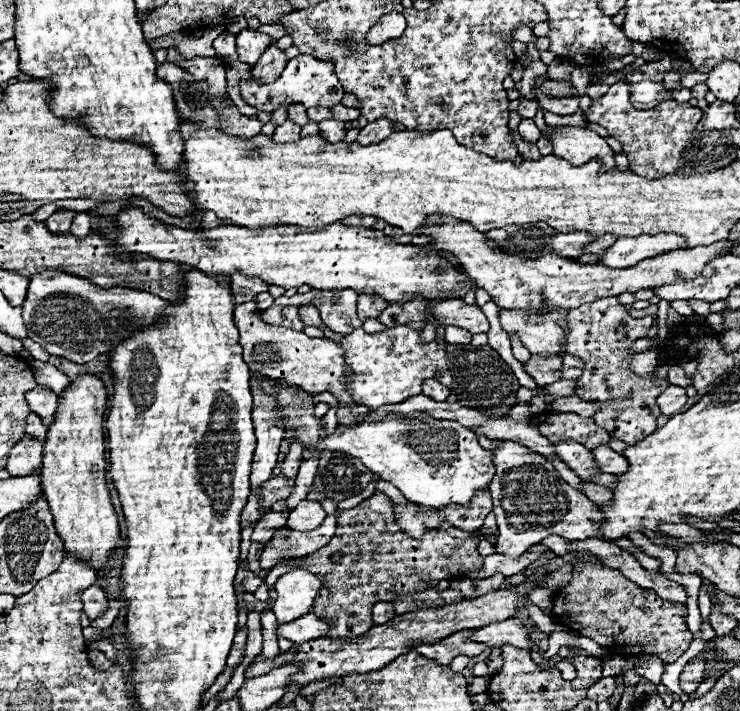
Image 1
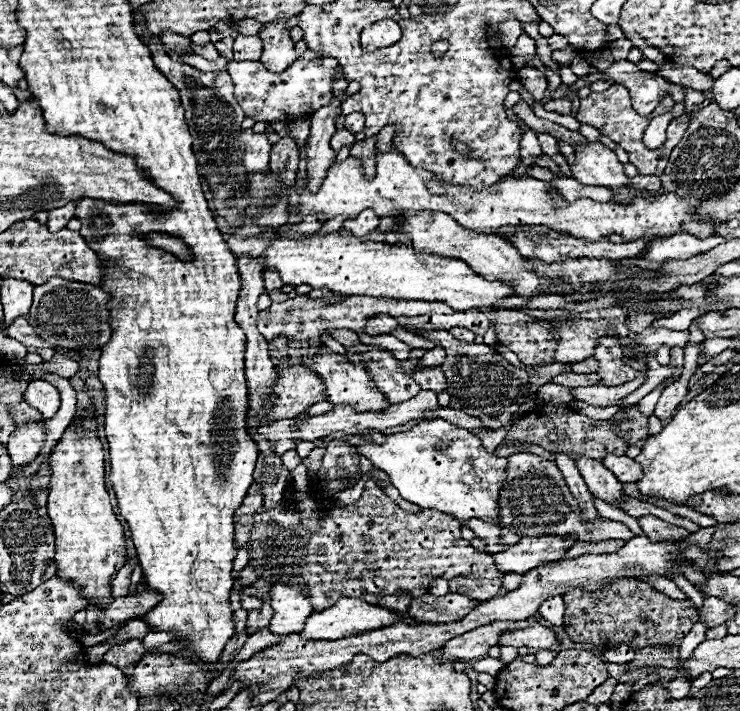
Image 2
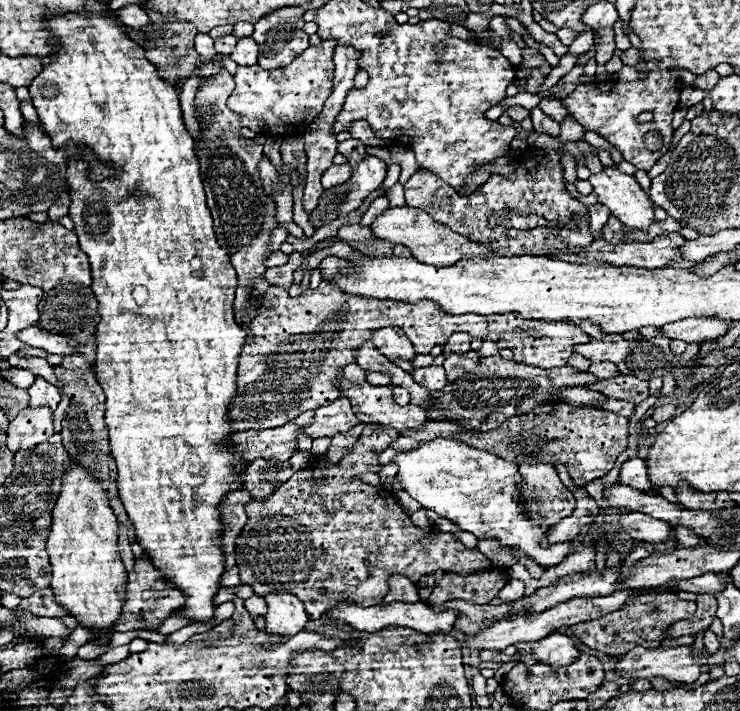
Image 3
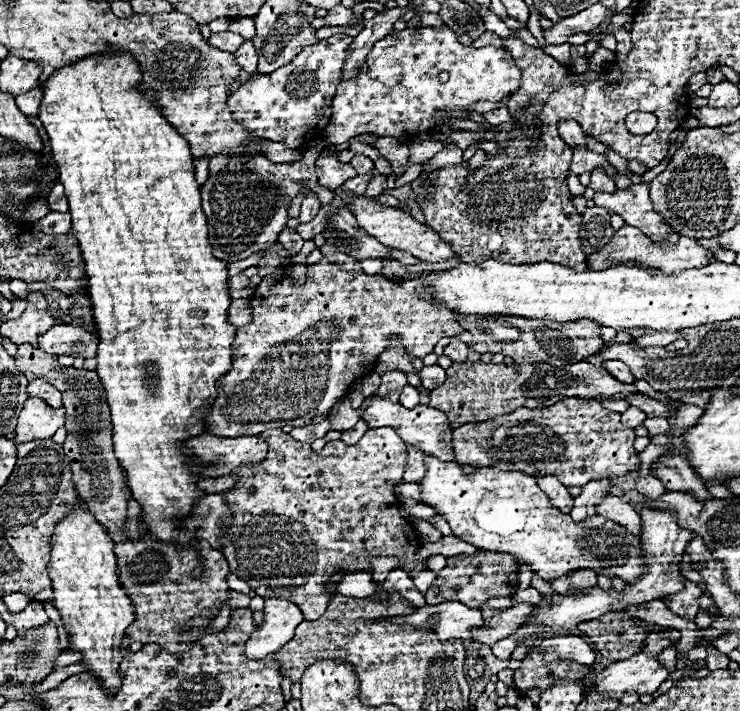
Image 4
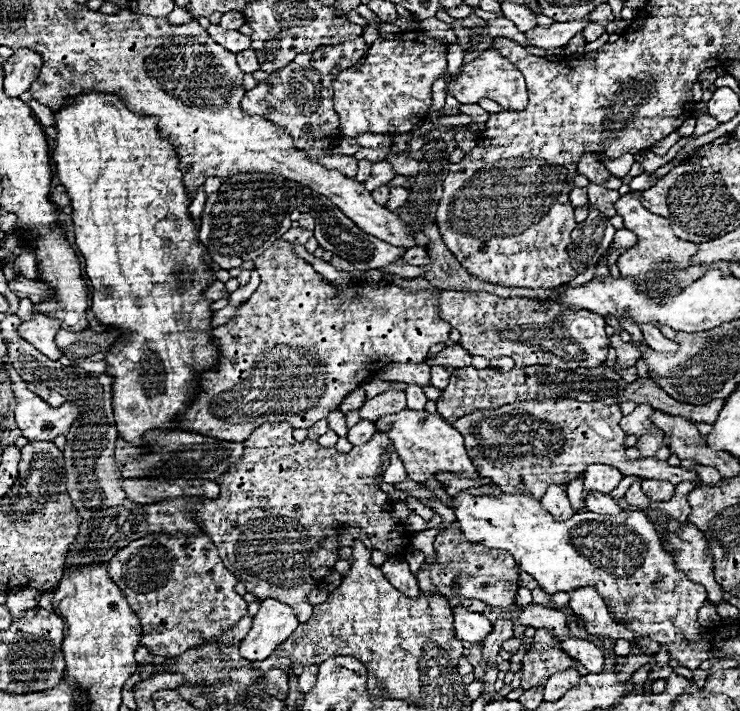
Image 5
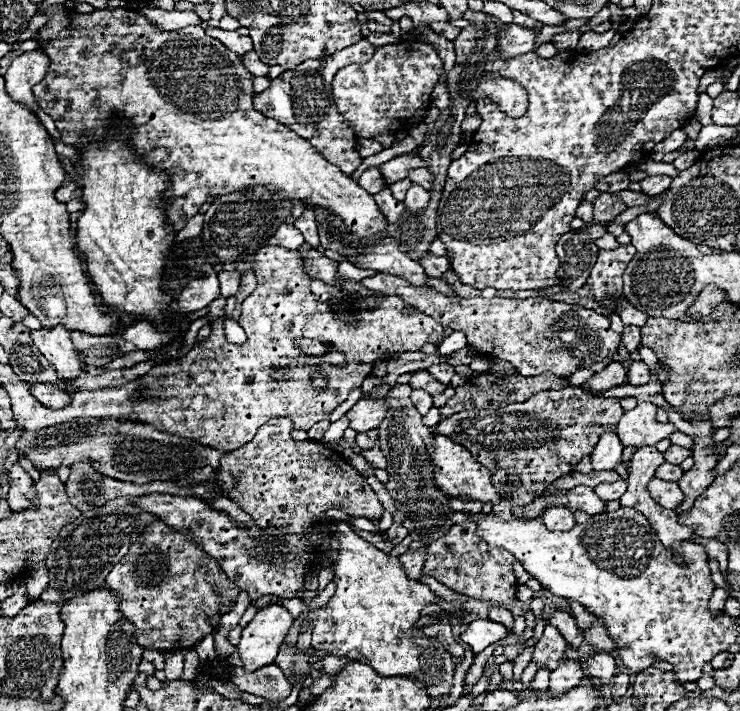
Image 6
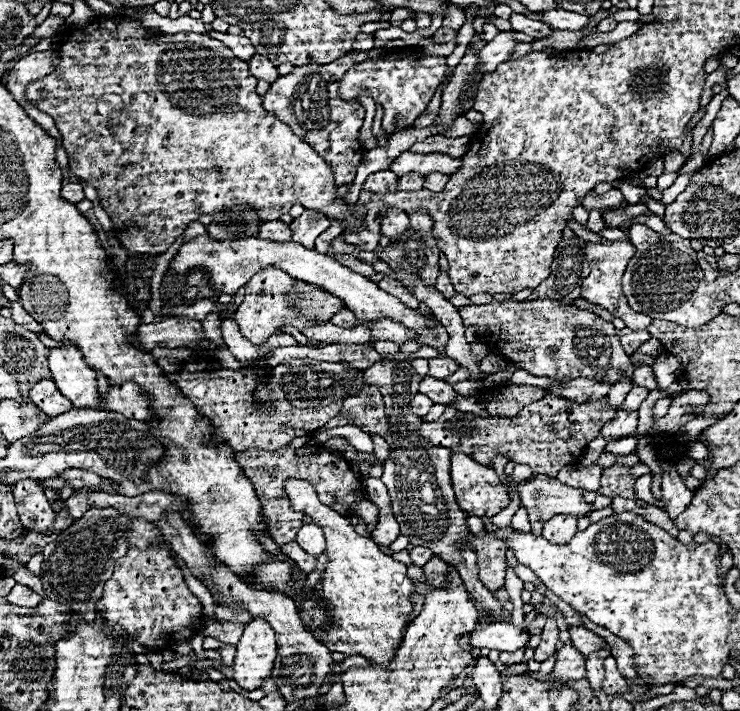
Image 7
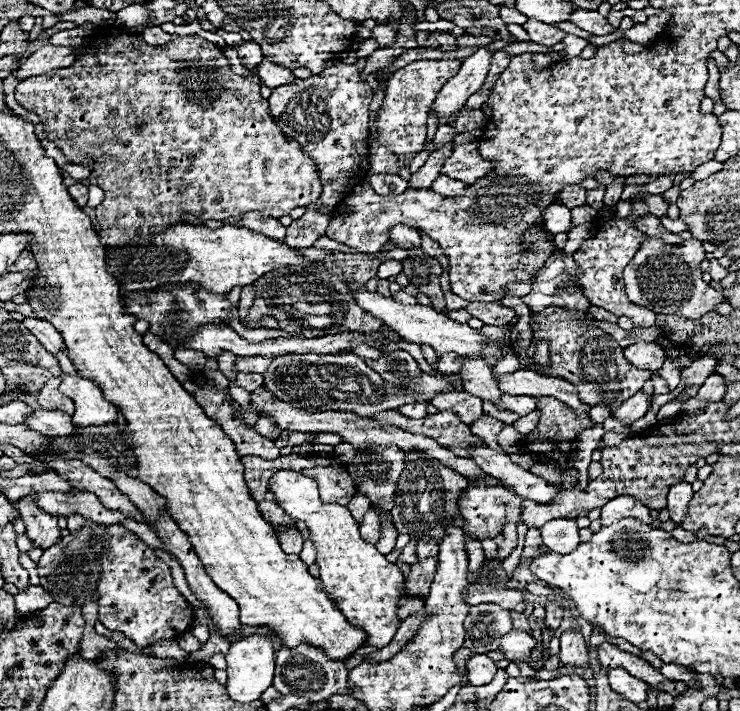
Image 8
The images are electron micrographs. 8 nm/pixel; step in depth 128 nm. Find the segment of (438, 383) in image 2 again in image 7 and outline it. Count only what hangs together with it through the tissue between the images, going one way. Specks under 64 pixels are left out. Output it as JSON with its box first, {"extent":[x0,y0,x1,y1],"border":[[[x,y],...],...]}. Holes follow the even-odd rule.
{"extent":[428,358,458,378],"border":[[[432,358],[428,360],[430,364],[430,372],[434,378],[448,378],[450,374],[454,374],[458,370],[458,364],[452,360],[452,358]]]}

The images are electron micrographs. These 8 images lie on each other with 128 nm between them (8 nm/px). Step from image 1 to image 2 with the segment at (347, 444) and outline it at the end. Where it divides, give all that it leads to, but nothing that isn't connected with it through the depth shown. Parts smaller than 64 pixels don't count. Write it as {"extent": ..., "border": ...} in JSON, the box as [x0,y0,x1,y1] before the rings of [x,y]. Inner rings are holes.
{"extent":[356,418,504,522],"border":[[[442,418],[436,420],[420,420],[416,426],[412,426],[406,432],[396,432],[396,434],[386,434],[384,444],[376,444],[374,440],[356,446],[358,454],[366,456],[374,468],[382,470],[388,474],[390,482],[398,488],[400,496],[412,504],[418,504],[422,508],[436,508],[440,512],[448,512],[456,516],[458,520],[476,516],[476,518],[486,518],[498,522],[498,492],[504,482],[504,458],[490,454],[484,450],[480,438],[464,428],[458,428]]]}

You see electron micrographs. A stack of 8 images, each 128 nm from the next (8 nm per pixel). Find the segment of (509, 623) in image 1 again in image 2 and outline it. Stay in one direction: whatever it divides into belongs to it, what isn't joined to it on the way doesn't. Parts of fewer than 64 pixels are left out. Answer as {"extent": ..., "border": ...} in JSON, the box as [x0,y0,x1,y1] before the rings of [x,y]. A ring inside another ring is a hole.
{"extent":[498,624,560,652],"border":[[[532,624],[524,630],[508,630],[508,632],[500,634],[498,646],[514,646],[514,648],[528,646],[528,648],[534,648],[534,650],[560,652],[556,634],[542,624]]]}

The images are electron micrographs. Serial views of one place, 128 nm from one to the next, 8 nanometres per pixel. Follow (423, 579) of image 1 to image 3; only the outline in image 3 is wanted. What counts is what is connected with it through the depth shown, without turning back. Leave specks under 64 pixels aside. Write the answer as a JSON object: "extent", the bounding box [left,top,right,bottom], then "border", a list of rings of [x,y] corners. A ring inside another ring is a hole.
{"extent":[236,426,492,620],"border":[[[366,426],[352,454],[348,454],[348,458],[344,458],[340,464],[332,466],[328,458],[320,456],[314,466],[296,472],[266,500],[248,502],[248,524],[236,540],[236,564],[240,566],[240,580],[250,586],[256,582],[268,584],[270,594],[296,594],[306,604],[310,618],[318,620],[328,608],[342,600],[360,602],[362,606],[378,606],[388,594],[388,578],[392,574],[402,574],[408,576],[412,582],[418,582],[422,576],[434,574],[436,570],[464,576],[492,570],[492,562],[484,558],[480,550],[466,548],[450,532],[422,530],[414,526],[410,516],[394,502],[390,490],[364,484],[356,478],[360,472],[382,470],[382,466],[378,464],[378,456],[398,436],[398,430],[388,426]]]}

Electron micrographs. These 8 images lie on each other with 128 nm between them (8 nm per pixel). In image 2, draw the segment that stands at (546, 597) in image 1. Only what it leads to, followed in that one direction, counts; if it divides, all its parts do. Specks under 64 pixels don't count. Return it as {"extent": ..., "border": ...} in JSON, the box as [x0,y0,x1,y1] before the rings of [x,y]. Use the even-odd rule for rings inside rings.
{"extent":[538,596,564,626],"border":[[[552,596],[548,600],[544,600],[538,608],[538,614],[548,620],[554,626],[562,626],[562,616],[564,616],[564,602],[562,596]]]}

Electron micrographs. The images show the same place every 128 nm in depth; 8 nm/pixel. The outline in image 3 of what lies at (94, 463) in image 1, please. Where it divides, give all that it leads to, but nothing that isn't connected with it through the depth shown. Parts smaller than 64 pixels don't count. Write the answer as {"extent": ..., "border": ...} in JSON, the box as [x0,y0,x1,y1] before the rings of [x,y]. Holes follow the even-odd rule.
{"extent":[46,462,126,638],"border":[[[70,462],[64,470],[62,488],[52,510],[52,528],[46,542],[52,562],[52,588],[60,606],[68,608],[82,626],[106,628],[98,638],[112,634],[110,626],[120,616],[126,598],[126,570],[118,554],[118,518],[110,508],[100,480],[78,462]]]}

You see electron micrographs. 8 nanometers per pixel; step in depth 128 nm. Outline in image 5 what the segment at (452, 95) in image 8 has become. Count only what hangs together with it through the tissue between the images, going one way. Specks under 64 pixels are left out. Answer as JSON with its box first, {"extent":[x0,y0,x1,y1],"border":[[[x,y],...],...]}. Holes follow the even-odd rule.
{"extent":[526,16,590,50],"border":[[[584,16],[584,18],[578,18],[578,20],[554,22],[550,28],[536,26],[536,30],[528,30],[526,36],[528,36],[528,42],[532,46],[552,50],[552,48],[566,46],[570,42],[570,38],[576,36],[578,32],[582,32],[588,24],[590,24],[590,16]]]}

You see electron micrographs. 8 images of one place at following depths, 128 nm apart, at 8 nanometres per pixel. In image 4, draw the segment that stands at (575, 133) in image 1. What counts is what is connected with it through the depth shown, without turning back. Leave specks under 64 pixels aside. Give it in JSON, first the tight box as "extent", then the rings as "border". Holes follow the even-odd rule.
{"extent":[594,184,680,242],"border":[[[632,184],[626,190],[616,188],[614,192],[596,192],[594,204],[622,216],[628,226],[636,226],[654,242],[676,242],[676,238],[680,238],[672,234],[666,220],[654,212],[648,198],[648,184]]]}

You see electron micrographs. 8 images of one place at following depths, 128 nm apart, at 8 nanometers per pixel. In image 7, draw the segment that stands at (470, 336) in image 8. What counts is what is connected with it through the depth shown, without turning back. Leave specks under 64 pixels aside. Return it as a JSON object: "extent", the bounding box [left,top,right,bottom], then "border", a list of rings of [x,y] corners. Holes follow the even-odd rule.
{"extent":[170,234,448,352],"border":[[[202,234],[202,236],[196,236],[194,240],[180,246],[170,268],[176,274],[188,274],[194,268],[204,268],[206,274],[210,276],[212,286],[218,292],[236,294],[236,290],[240,286],[244,286],[248,282],[248,278],[252,278],[252,274],[256,274],[258,270],[262,270],[270,264],[274,264],[280,270],[286,270],[290,276],[298,278],[298,280],[304,280],[308,284],[316,284],[322,290],[336,294],[340,300],[344,300],[346,308],[356,314],[358,320],[368,322],[368,320],[376,320],[376,318],[396,318],[396,320],[404,322],[404,326],[410,326],[410,330],[420,330],[420,338],[416,338],[416,342],[432,346],[438,352],[444,352],[444,346],[448,344],[448,332],[442,328],[442,324],[438,320],[422,316],[418,310],[404,306],[398,298],[384,292],[382,288],[378,288],[366,276],[338,264],[332,256],[318,254],[316,250],[308,250],[296,242],[268,242],[262,238],[242,238],[236,242],[216,242],[216,240],[208,238],[208,234]]]}

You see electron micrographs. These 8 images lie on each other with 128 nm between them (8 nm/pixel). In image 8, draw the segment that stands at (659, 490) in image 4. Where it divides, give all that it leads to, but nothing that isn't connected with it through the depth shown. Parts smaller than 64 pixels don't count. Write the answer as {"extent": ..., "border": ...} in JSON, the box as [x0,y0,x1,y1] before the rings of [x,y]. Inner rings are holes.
{"extent":[666,482,694,524],"border":[[[678,482],[678,484],[670,486],[666,508],[670,512],[672,522],[680,524],[684,520],[684,514],[688,510],[688,502],[690,502],[692,494],[694,494],[694,490],[692,490],[692,484],[688,484],[688,482]]]}

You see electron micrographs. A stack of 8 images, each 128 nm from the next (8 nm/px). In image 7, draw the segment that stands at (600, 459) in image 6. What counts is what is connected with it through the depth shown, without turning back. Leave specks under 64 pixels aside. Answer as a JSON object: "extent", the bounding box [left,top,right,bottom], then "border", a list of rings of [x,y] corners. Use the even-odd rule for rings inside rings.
{"extent":[600,410,638,444],"border":[[[616,410],[616,418],[612,422],[606,422],[600,432],[602,432],[602,436],[608,444],[612,440],[618,440],[618,438],[624,438],[624,436],[632,434],[636,430],[636,424],[638,424],[638,412]]]}

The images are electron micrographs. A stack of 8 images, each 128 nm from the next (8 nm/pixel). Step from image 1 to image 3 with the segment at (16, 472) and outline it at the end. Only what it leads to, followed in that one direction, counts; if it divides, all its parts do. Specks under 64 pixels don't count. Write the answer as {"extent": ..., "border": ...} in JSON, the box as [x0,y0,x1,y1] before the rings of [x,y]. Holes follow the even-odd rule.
{"extent":[6,408,54,452],"border":[[[26,408],[10,422],[6,434],[12,452],[32,450],[54,434],[52,412],[48,408]]]}

